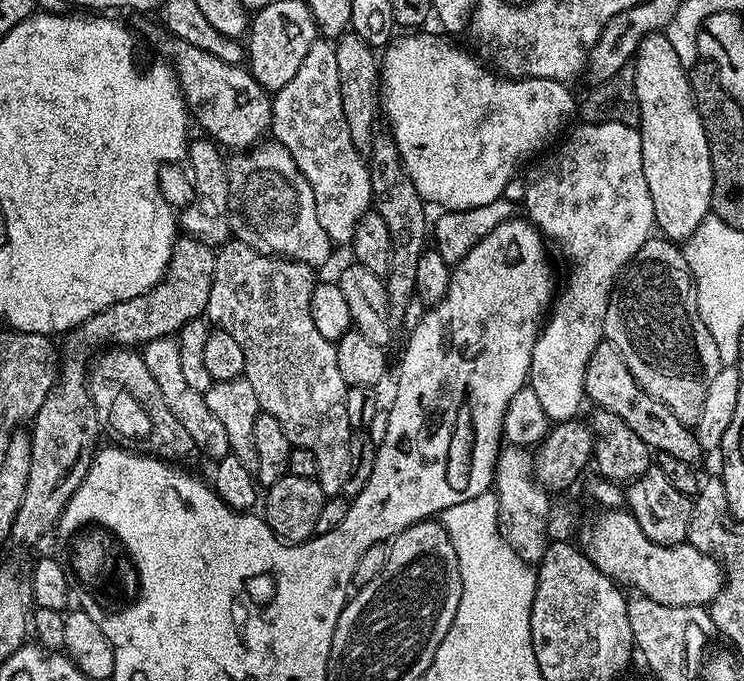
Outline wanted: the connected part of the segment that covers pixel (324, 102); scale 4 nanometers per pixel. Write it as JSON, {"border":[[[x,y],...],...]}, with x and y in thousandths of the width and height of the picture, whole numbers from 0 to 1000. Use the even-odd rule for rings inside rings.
{"border":[[[426,56],[417,68],[411,87],[395,115],[379,126],[366,141],[364,198],[370,210],[378,211],[390,223],[390,232],[401,244],[401,250],[417,270],[421,280],[422,302],[427,308],[427,326],[433,338],[448,355],[448,360],[472,360],[478,329],[500,305],[500,280],[497,279],[497,256],[491,231],[481,226],[476,209],[470,209],[470,189],[465,186],[465,173],[460,173],[460,132],[454,126],[454,85],[452,72],[440,57]]]}

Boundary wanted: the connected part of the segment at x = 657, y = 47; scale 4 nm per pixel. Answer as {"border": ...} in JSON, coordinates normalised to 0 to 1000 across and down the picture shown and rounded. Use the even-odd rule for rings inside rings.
{"border":[[[891,46],[867,53],[852,84],[852,125],[860,157],[863,250],[879,297],[880,333],[905,355],[923,355],[957,311],[957,233],[949,191],[935,160],[925,106]]]}

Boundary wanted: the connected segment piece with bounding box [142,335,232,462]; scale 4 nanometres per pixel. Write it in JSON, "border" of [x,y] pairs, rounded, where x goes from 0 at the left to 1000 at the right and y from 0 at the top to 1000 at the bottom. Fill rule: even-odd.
{"border":[[[235,492],[219,493],[211,499],[202,501],[200,505],[192,507],[191,521],[196,532],[202,549],[207,555],[207,561],[212,561],[212,573],[218,573],[218,584],[223,584],[223,596],[228,596],[234,614],[239,614],[239,620],[245,620],[245,626],[250,626],[255,643],[261,643],[265,665],[281,670],[285,678],[297,675],[298,671],[310,665],[309,642],[304,637],[298,620],[282,602],[282,596],[277,596],[277,584],[273,576],[261,573],[250,561],[250,555],[245,545],[245,532],[239,521],[241,498]]]}

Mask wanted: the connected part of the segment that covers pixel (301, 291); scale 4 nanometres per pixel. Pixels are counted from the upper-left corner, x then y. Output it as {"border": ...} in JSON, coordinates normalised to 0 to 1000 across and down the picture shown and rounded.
{"border":[[[308,355],[290,370],[288,414],[282,420],[278,468],[294,479],[320,508],[325,508],[328,527],[327,557],[341,567],[349,602],[368,608],[384,631],[384,643],[406,661],[417,661],[427,678],[425,699],[437,730],[456,728],[460,706],[465,703],[465,689],[470,680],[470,643],[476,639],[473,621],[465,614],[462,586],[468,583],[469,565],[464,564],[454,545],[454,520],[448,501],[433,496],[417,467],[417,435],[427,416],[421,389],[407,388],[374,376],[359,376],[336,361],[321,355]]]}

